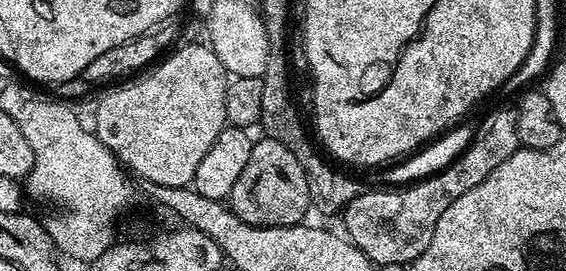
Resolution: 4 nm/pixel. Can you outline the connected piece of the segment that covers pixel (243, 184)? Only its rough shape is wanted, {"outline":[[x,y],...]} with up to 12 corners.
{"outline":[[278,140],[253,141],[227,205],[248,226],[299,226],[308,175]]}

